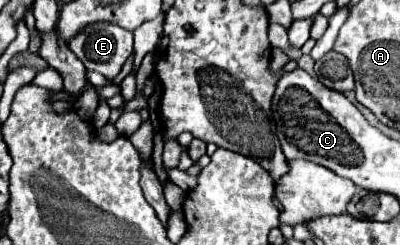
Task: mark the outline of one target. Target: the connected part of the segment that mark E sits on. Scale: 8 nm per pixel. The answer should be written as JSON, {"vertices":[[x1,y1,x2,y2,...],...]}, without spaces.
{"vertices":[[94,22,70,38,68,46,86,70,114,78,132,54,132,34,112,22]]}

